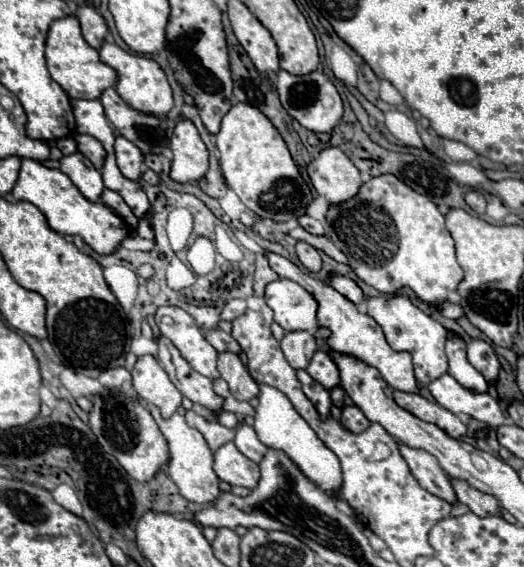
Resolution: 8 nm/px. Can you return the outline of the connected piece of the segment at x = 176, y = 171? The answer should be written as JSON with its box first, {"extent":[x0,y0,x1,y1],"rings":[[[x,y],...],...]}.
{"extent":[171,120,209,182],"rings":[[[191,120],[177,122],[171,136],[171,178],[177,182],[191,182],[205,176],[209,168],[209,152]]]}

